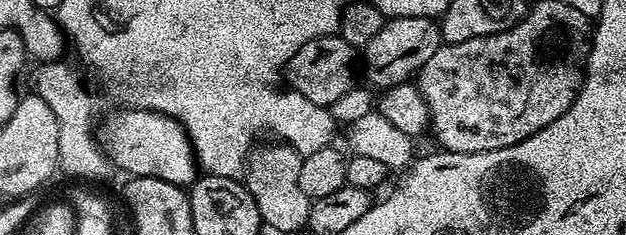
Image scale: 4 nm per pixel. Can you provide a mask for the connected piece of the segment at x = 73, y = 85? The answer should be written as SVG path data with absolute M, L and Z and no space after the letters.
M65 61L46 63L40 70L35 91L43 97L43 101L47 101L47 105L51 105L59 121L60 170L74 175L72 178L77 181L107 178L109 171L111 172L111 164L95 134L95 124L99 119L96 97L81 84L80 77L65 64Z

